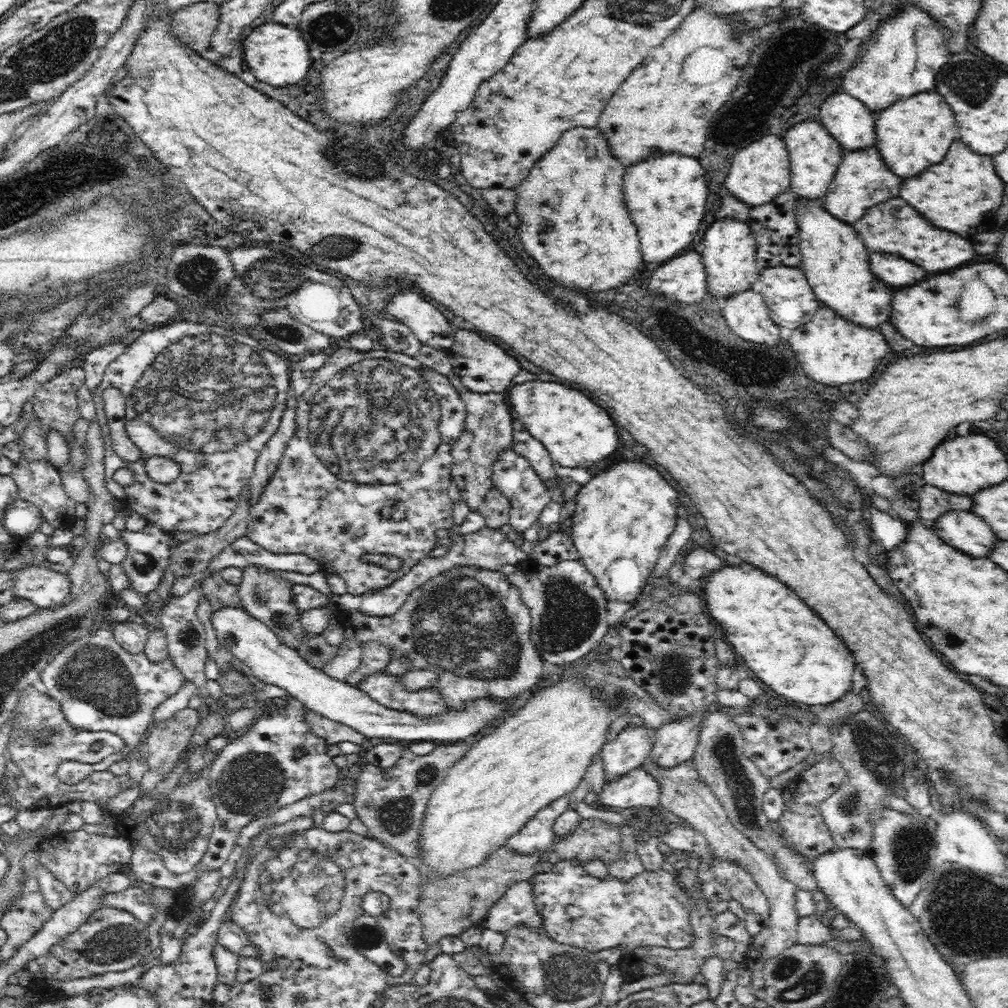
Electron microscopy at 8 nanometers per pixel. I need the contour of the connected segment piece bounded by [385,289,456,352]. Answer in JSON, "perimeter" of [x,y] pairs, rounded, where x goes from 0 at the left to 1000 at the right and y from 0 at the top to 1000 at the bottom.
{"perimeter":[[[400,288],[389,295],[382,313],[402,321],[419,343],[444,349],[452,326],[431,303],[415,291]]]}

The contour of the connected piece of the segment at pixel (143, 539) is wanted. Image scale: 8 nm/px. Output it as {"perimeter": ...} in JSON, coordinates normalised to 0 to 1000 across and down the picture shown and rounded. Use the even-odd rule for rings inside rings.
{"perimeter":[[[146,520],[140,527],[131,527],[124,523],[123,526],[116,527],[116,536],[122,538],[124,544],[124,553],[120,558],[125,572],[127,572],[127,585],[133,589],[147,589],[156,584],[156,581],[163,569],[163,563],[169,557],[169,548],[167,535],[169,529],[161,527],[155,522]]]}

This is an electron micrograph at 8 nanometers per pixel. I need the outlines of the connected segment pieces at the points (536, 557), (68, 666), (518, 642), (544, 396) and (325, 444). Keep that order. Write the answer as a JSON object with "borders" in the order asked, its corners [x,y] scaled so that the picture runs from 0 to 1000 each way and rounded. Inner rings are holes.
{"borders":[[[[546,529],[544,533],[532,541],[528,557],[547,563],[560,556],[575,557],[576,552],[568,534],[561,529]]],[[[108,619],[96,622],[91,629],[61,646],[42,667],[40,680],[44,688],[62,701],[66,716],[72,722],[106,725],[119,730],[124,736],[123,745],[109,748],[97,758],[62,753],[57,760],[57,771],[67,780],[81,776],[93,765],[105,765],[114,756],[126,752],[125,748],[135,738],[142,738],[157,700],[184,677],[168,654],[160,659],[152,659],[140,648],[125,648],[113,636],[111,624]]],[[[466,561],[450,562],[446,566],[437,567],[437,569],[433,569],[433,572],[425,575],[425,577],[419,579],[419,581],[411,583],[411,586],[403,592],[402,599],[398,603],[395,603],[394,607],[387,609],[387,611],[367,611],[357,607],[339,606],[333,613],[342,623],[342,635],[337,641],[336,653],[332,654],[327,660],[321,662],[321,667],[325,671],[338,676],[346,667],[349,667],[353,662],[355,662],[355,659],[357,659],[357,637],[361,637],[361,635],[379,635],[380,637],[387,639],[389,644],[392,645],[392,651],[390,653],[393,653],[395,649],[406,649],[411,664],[423,663],[434,667],[436,669],[436,675],[433,680],[435,684],[438,686],[438,689],[440,689],[440,694],[444,697],[444,700],[451,704],[452,707],[461,706],[460,704],[464,702],[464,698],[470,698],[470,696],[489,696],[489,698],[499,698],[507,692],[516,690],[518,687],[524,687],[524,685],[534,683],[536,678],[535,673],[539,659],[538,656],[534,654],[534,648],[530,646],[530,640],[528,640],[526,635],[526,611],[524,603],[522,603],[522,601],[518,599],[518,596],[516,596],[516,588],[514,588],[514,584],[507,581],[506,578],[504,578],[504,573],[496,566],[484,565],[480,563]]],[[[526,377],[506,383],[501,390],[504,403],[512,407],[517,425],[538,438],[546,454],[556,462],[579,464],[603,452],[611,444],[611,429],[603,411],[569,385],[552,379]]],[[[343,343],[335,344],[329,352],[324,354],[319,365],[313,367],[310,381],[304,386],[301,393],[295,394],[295,400],[295,405],[292,407],[294,420],[292,433],[288,436],[286,444],[282,448],[282,454],[280,454],[278,462],[270,472],[270,476],[264,482],[258,498],[254,502],[248,503],[245,533],[270,550],[289,548],[303,550],[308,556],[313,556],[316,560],[317,566],[327,563],[329,569],[339,573],[344,580],[344,587],[350,591],[363,590],[391,579],[393,575],[404,571],[413,560],[417,560],[434,543],[433,538],[435,538],[435,528],[437,526],[447,528],[450,525],[451,519],[448,515],[450,514],[448,511],[450,499],[444,491],[444,484],[448,480],[447,456],[449,454],[447,453],[447,444],[448,439],[454,435],[455,429],[458,427],[462,411],[460,400],[455,396],[454,390],[448,385],[442,373],[423,365],[411,354],[388,347],[345,347]],[[359,480],[371,480],[371,482],[367,482],[365,492],[361,492],[363,486],[359,486]],[[383,494],[401,498],[404,504],[403,515],[391,518],[379,513],[377,505],[380,503]],[[369,549],[393,551],[400,556],[399,563],[394,567],[388,567],[384,562],[363,559],[359,556],[361,550]]]]}

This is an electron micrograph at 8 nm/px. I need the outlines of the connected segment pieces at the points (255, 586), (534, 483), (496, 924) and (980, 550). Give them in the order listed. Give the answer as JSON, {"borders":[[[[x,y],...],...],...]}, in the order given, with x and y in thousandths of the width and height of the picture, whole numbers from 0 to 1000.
{"borders":[[[[247,560],[239,564],[240,571],[238,571],[235,583],[240,605],[264,619],[279,638],[301,645],[304,627],[299,617],[299,604],[295,601],[292,588],[293,577],[287,575],[278,566],[264,563],[264,561]]],[[[508,444],[498,448],[496,454],[492,454],[488,476],[490,482],[496,485],[498,490],[502,491],[507,498],[507,507],[502,524],[510,526],[512,530],[518,530],[518,528],[522,528],[527,522],[530,522],[536,508],[546,500],[548,490],[544,488],[538,477],[532,472],[524,457],[514,452]]],[[[524,874],[512,875],[505,879],[502,885],[483,901],[477,920],[502,925],[514,914],[537,919],[529,881]]],[[[942,508],[929,524],[931,532],[966,554],[982,552],[992,538],[984,522],[966,508]]]]}

